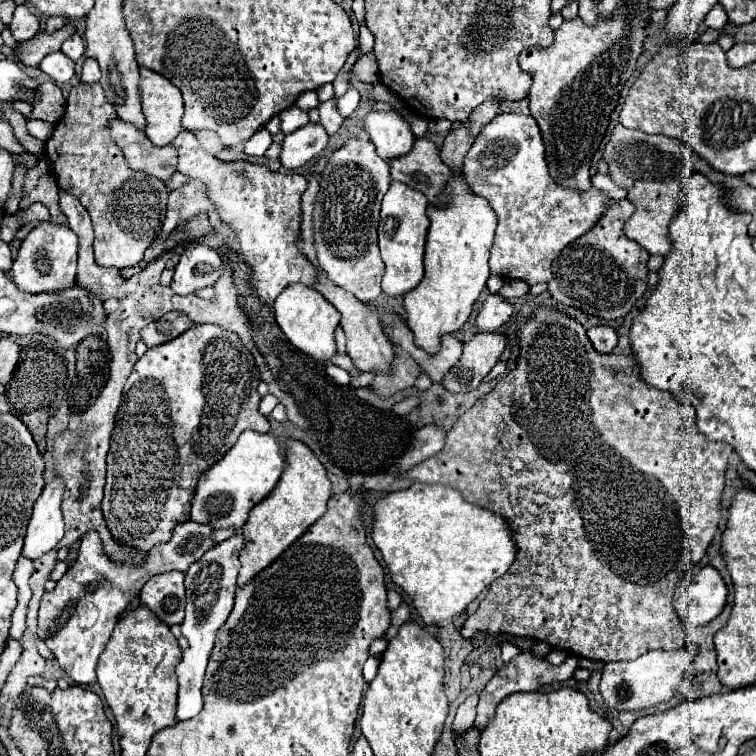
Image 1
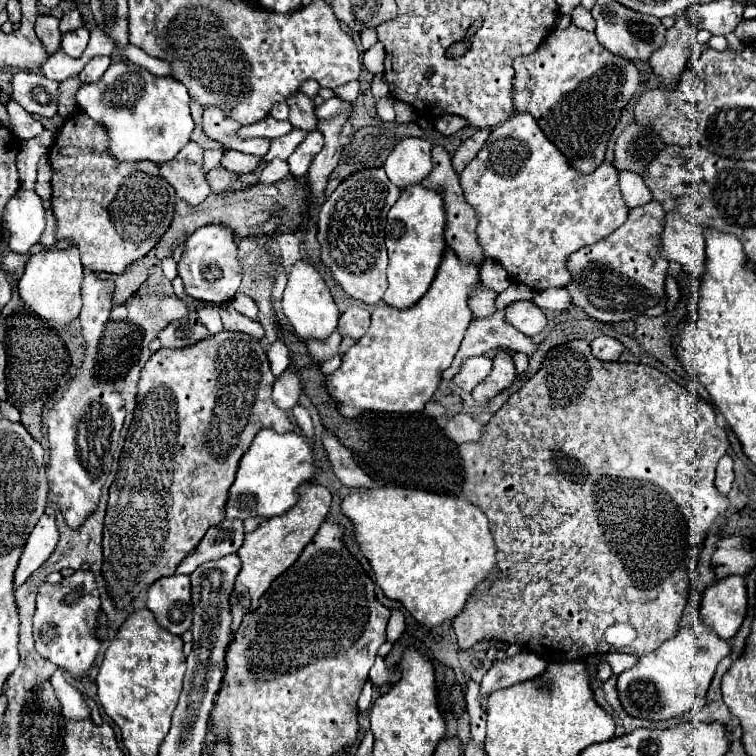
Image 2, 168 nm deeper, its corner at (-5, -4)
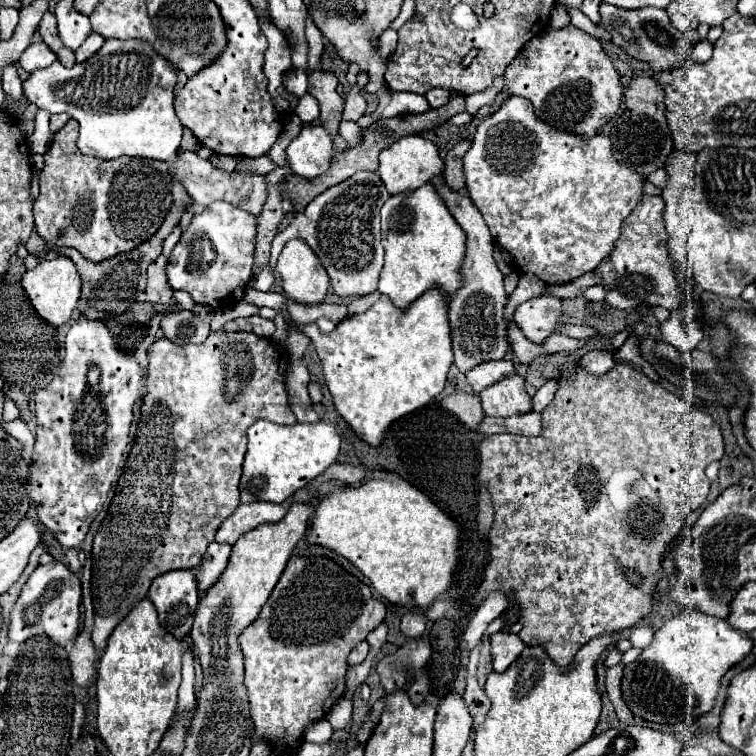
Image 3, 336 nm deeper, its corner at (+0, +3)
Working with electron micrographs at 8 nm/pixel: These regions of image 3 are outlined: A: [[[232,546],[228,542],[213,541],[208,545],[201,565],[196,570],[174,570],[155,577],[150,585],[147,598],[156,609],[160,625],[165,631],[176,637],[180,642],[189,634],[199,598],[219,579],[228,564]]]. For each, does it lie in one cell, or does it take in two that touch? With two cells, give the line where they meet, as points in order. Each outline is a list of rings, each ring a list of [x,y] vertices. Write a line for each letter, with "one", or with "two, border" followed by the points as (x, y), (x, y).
A: two, border (195, 570), (194, 576), (199, 597)

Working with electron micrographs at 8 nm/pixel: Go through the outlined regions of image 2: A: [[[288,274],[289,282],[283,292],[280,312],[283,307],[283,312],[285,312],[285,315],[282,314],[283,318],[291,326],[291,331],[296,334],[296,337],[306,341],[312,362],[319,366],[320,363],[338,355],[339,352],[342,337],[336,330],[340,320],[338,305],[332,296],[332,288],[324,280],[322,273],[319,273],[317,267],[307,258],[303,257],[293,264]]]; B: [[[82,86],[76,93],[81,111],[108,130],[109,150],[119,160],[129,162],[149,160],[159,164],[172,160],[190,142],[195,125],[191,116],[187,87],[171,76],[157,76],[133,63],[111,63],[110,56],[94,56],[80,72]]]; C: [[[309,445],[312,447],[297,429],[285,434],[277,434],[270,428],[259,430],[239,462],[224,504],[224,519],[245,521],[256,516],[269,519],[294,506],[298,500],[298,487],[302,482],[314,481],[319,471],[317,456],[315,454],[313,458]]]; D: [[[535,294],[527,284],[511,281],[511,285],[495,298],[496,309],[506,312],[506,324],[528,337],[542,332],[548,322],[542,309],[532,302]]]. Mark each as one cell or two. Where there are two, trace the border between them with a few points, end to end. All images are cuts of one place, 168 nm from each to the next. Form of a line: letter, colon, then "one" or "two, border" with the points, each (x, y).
A: two, border (335, 330), (322, 340), (308, 339), (306, 341)
B: two, border (111, 63), (97, 81), (82, 84)
C: one
D: two, border (531, 301), (517, 300), (511, 302), (504, 309)

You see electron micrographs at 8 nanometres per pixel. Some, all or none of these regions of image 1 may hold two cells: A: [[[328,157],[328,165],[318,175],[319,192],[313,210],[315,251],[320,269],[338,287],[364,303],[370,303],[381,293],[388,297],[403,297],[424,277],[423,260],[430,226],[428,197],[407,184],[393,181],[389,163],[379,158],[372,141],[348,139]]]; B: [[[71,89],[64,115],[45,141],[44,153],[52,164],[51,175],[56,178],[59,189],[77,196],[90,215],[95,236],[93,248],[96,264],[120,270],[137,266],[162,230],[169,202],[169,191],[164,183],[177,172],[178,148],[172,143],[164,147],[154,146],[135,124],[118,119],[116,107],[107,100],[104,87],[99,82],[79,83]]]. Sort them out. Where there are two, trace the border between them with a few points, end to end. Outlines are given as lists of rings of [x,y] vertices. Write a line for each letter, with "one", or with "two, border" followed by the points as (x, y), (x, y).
A: two, border (393, 181), (381, 199), (376, 228), (376, 240), (384, 264), (380, 280), (382, 292)
B: two, border (117, 119), (109, 122), (110, 135), (125, 162), (131, 168), (154, 175), (164, 182)

